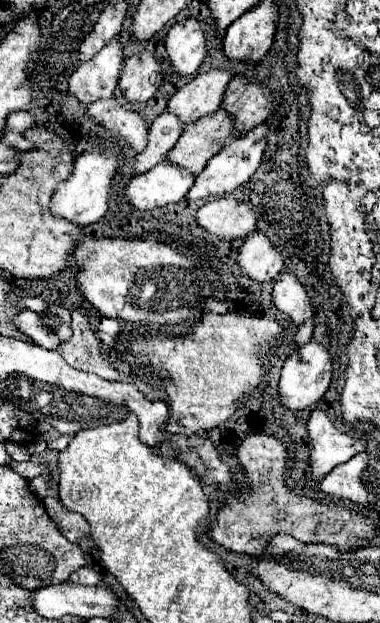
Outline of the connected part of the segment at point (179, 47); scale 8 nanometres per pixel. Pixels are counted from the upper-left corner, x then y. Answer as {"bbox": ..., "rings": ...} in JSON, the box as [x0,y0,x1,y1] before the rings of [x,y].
{"bbox":[164,17,204,75],"rings":[[[190,17],[176,23],[166,33],[164,47],[176,75],[194,75],[204,61],[204,31],[200,29],[200,21]]]}

